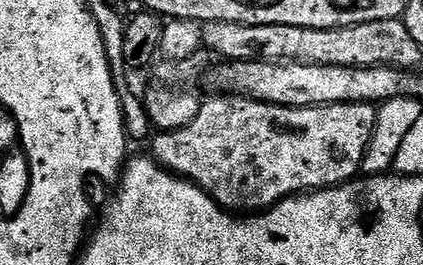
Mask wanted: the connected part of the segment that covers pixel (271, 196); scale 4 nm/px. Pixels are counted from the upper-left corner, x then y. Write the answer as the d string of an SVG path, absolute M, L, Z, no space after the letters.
M219 94L204 101L189 124L156 133L150 139L149 154L172 174L200 186L224 210L262 212L297 194L327 190L352 181L360 173L367 145L375 131L376 113L376 107L370 102L274 106L255 98L244 98L241 94Z

